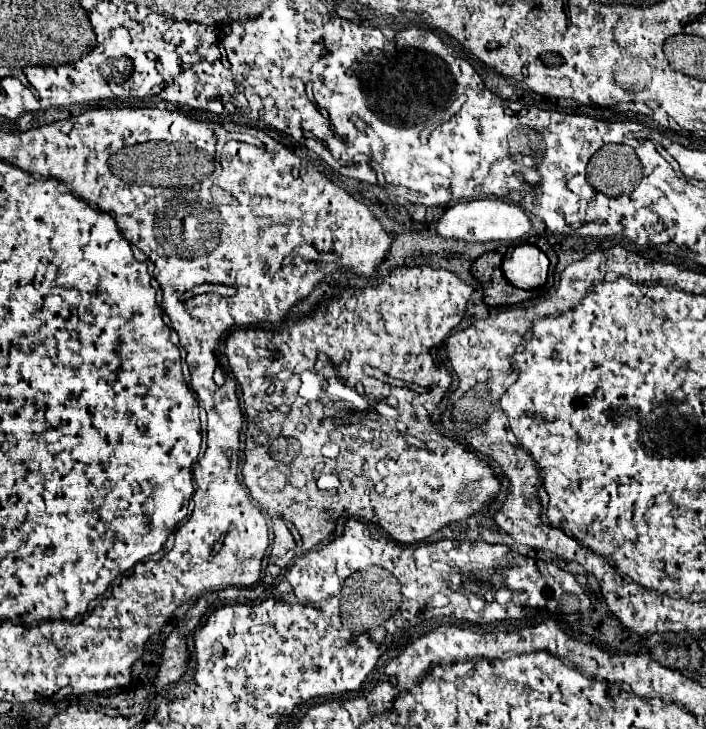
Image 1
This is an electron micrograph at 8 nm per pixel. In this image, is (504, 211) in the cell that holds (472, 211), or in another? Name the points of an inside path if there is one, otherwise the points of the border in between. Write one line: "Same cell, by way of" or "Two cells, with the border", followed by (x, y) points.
Same cell, by way of (488, 212)

